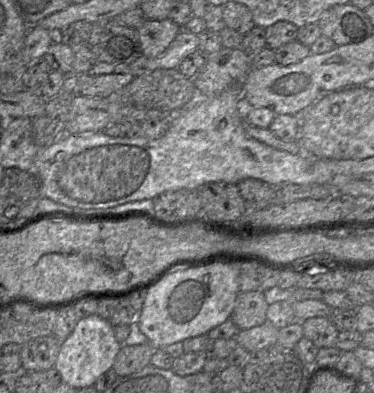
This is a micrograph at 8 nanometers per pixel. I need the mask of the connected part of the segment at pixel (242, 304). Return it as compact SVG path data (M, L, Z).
M262 291L240 292L230 320L239 330L263 325L267 322L268 306Z

